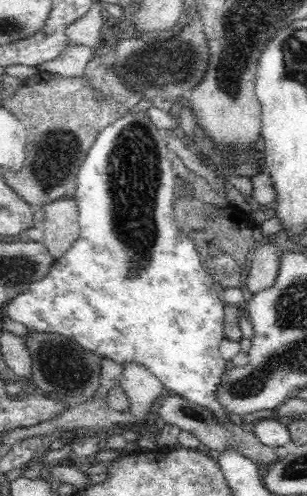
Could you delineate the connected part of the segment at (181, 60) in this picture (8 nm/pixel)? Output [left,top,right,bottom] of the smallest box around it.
[114,18,209,112]

